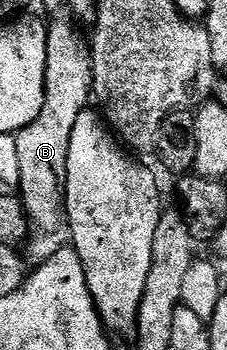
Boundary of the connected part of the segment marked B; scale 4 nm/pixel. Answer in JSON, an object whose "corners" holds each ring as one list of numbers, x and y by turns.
{"corners":[[58,18,48,26,48,64,44,72,44,102,43,107,40,108,40,114,36,116,36,120,32,120,32,124,28,124,24,129,17,131,16,134,16,156,20,156,20,178,16,187,17,193,22,199,22,206,26,210,26,219,30,222,30,237,24,243,24,258,31,267,37,268,42,266,52,256,62,253,64,247,67,245,70,237,70,223,66,217,66,183,68,181,68,171,70,168,70,145,72,144,72,136,76,124,81,122,84,117,86,105,91,105,92,102,92,87,94,85,94,65,90,62,90,52,87,43,82,43,82,34,69,22,66,18]]}

